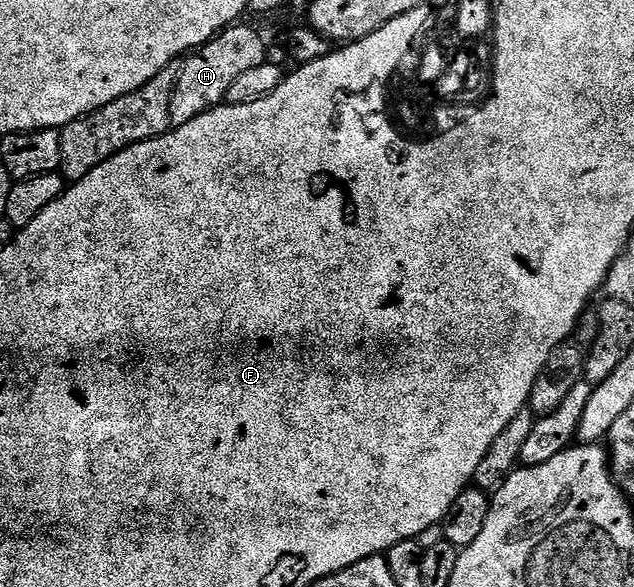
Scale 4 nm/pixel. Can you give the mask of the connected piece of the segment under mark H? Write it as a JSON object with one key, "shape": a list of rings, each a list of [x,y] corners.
{"shape":[[[231,25],[225,31],[209,39],[208,42],[191,51],[181,60],[178,69],[178,80],[172,93],[172,109],[170,110],[171,128],[188,125],[205,111],[211,111],[225,100],[228,89],[248,69],[256,69],[256,65],[266,62],[268,48],[262,35],[254,27]]]}

